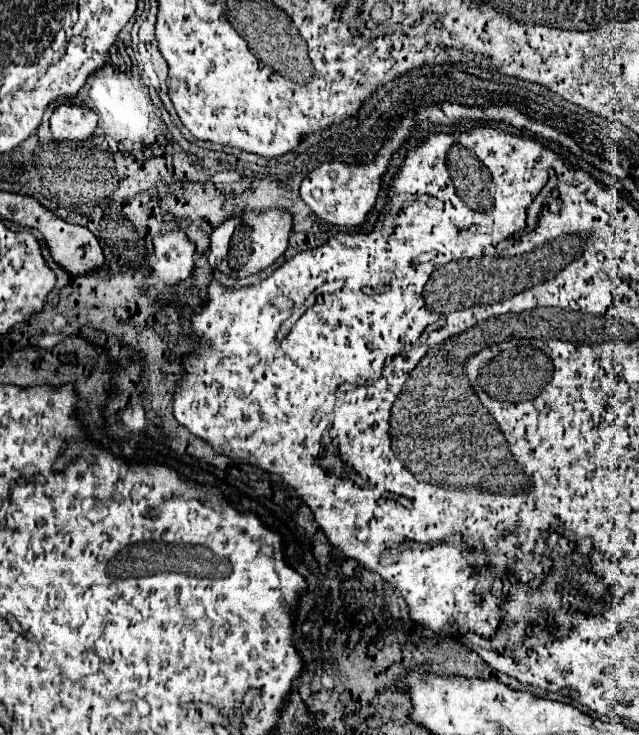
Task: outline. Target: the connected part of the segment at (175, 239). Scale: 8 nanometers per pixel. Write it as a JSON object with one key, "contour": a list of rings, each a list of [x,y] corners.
{"contour":[[[182,230],[162,232],[154,238],[156,264],[146,284],[176,284],[186,280],[194,268],[194,244]]]}

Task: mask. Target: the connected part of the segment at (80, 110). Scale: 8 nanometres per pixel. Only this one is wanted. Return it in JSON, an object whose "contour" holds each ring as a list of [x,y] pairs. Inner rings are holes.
{"contour":[[[66,102],[50,116],[50,130],[54,140],[70,142],[70,138],[90,138],[96,130],[96,122],[98,116],[92,110]]]}

